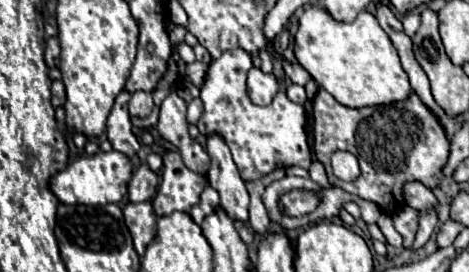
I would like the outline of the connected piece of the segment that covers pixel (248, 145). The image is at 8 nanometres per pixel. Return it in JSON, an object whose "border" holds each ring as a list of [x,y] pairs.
{"border":[[[233,49],[211,61],[199,95],[204,107],[197,123],[201,135],[207,137],[217,133],[229,145],[243,181],[261,179],[277,167],[299,165],[309,169],[311,155],[305,133],[305,109],[297,103],[291,103],[283,91],[279,91],[273,103],[267,107],[253,105],[245,93],[247,59],[251,59],[247,51]]]}

